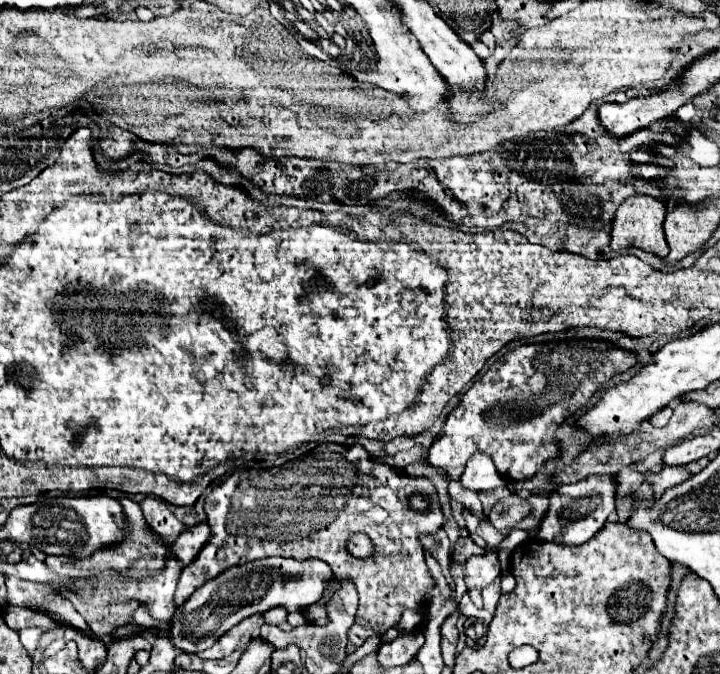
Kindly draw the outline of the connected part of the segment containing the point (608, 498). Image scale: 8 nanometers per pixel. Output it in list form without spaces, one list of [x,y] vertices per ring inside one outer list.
[[[590,475],[580,479],[578,483],[558,487],[554,493],[548,495],[550,511],[538,529],[538,537],[542,541],[568,545],[580,545],[592,539],[604,527],[608,515],[614,511],[616,485],[618,481],[614,475]]]

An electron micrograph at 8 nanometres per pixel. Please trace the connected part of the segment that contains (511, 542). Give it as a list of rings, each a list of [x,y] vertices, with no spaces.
[[[514,529],[502,543],[500,543],[500,549],[516,549],[520,543],[524,543],[528,539],[528,533],[522,531],[522,529]]]

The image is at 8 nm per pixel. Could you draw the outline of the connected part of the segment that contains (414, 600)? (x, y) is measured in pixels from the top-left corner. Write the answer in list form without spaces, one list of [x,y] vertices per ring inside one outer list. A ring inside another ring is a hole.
[[[366,451],[362,453],[362,461],[358,461],[358,465],[346,461],[342,455],[328,455],[326,459],[318,459],[318,457],[296,459],[296,461],[292,461],[292,467],[232,473],[220,485],[212,487],[212,491],[206,497],[204,509],[208,515],[208,525],[212,527],[212,543],[208,543],[204,547],[204,551],[200,551],[200,555],[190,563],[190,567],[188,565],[184,567],[178,589],[176,589],[176,597],[174,597],[176,607],[180,603],[184,603],[184,599],[188,599],[188,595],[192,595],[192,591],[196,591],[196,587],[200,587],[200,583],[216,577],[220,571],[224,571],[236,563],[242,563],[244,559],[250,561],[250,559],[266,557],[268,547],[274,551],[274,555],[278,553],[278,557],[294,558],[299,561],[310,558],[322,559],[322,561],[330,563],[330,567],[332,567],[330,586],[327,587],[322,599],[316,605],[302,609],[300,613],[306,617],[308,623],[314,623],[314,625],[328,623],[328,617],[324,615],[324,600],[330,598],[338,590],[339,580],[342,578],[354,579],[354,583],[358,587],[358,595],[360,595],[360,605],[358,605],[358,615],[356,615],[356,633],[350,635],[352,643],[348,643],[348,653],[352,653],[368,637],[372,637],[372,635],[380,637],[392,625],[398,625],[402,619],[402,613],[406,609],[422,611],[422,607],[424,607],[422,603],[426,601],[424,595],[430,589],[434,589],[434,579],[432,579],[430,569],[422,555],[420,535],[432,535],[444,523],[444,515],[438,505],[436,489],[428,479],[414,479],[414,477],[398,473],[396,469],[392,469],[388,465],[370,461]],[[416,493],[420,493],[428,499],[426,513],[418,513],[410,507],[410,497]],[[358,531],[368,533],[376,545],[376,553],[368,559],[354,559],[346,551],[346,541],[350,539],[352,533],[358,533]],[[288,539],[294,541],[296,557],[286,555],[288,543],[284,543],[284,541],[288,541]]]

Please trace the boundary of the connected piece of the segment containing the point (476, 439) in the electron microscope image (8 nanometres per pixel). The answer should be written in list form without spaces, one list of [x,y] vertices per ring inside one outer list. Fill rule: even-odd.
[[[560,341],[560,343],[540,343],[522,345],[508,351],[498,359],[464,395],[460,407],[450,411],[446,419],[446,433],[438,437],[428,453],[428,463],[440,469],[448,479],[458,479],[466,467],[472,453],[488,453],[502,477],[512,481],[530,479],[548,459],[558,457],[560,449],[554,445],[552,437],[566,421],[576,405],[586,405],[590,397],[602,387],[610,377],[628,371],[636,365],[636,353],[628,353],[604,341]]]

